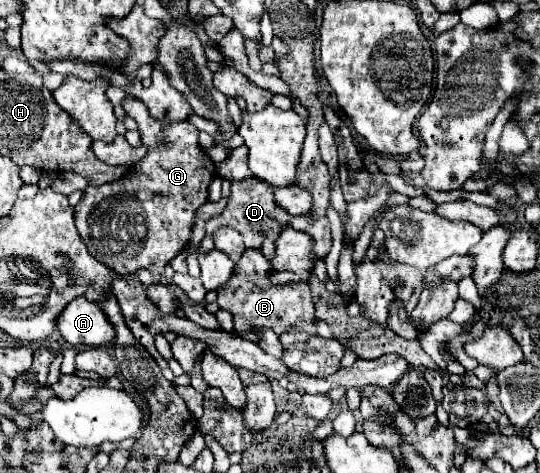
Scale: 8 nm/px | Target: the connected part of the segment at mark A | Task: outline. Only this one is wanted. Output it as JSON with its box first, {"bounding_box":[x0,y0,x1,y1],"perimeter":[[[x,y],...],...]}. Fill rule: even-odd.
{"bounding_box":[56,300,116,346],"perimeter":[[[72,300],[56,320],[60,336],[72,346],[104,346],[114,342],[116,332],[96,302]]]}

